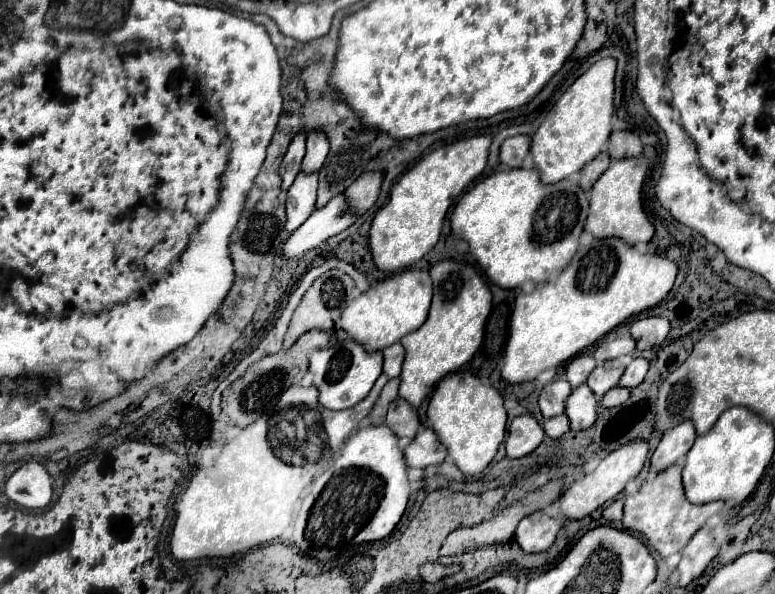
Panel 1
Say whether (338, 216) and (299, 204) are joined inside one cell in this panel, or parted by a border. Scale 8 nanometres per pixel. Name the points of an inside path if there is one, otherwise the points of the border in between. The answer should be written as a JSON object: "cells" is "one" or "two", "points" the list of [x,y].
{"cells":"two","points":[[288,235],[296,231],[298,227],[301,227],[302,223],[317,208]]}

